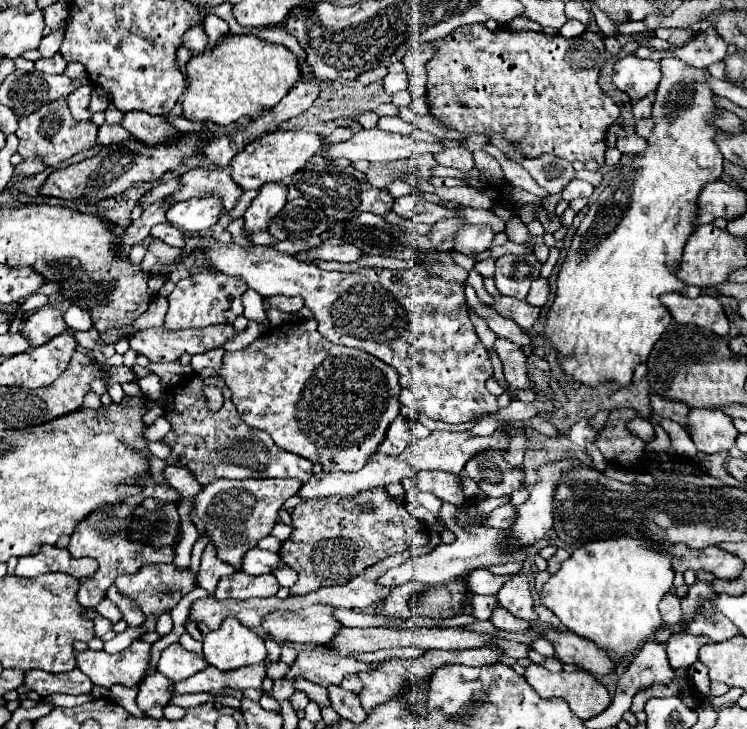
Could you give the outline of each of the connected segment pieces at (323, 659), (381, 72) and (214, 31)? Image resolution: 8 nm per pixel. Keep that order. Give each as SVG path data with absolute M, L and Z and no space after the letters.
M305 650L299 652L299 658L289 668L291 676L303 676L319 686L333 686L341 684L341 680L349 674L371 672L377 668L377 662L361 662L355 658L341 658L329 652Z
M375 68L375 70L369 70L369 72L363 72L357 80L363 82L363 84L371 84L371 82L377 82L377 80L383 80L387 76L387 68Z
M213 14L205 18L205 22L203 22L203 28L205 28L205 34L207 34L207 38L209 38L208 45L204 50L199 50L199 52L191 52L193 56L213 50L213 47L218 44L219 40L221 40L223 36L231 34L231 30L229 30L227 22L225 22L225 20L221 20L221 18L217 18L217 16L213 16Z

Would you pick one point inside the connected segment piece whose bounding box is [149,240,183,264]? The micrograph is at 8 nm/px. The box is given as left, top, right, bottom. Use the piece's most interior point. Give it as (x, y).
(166, 254)

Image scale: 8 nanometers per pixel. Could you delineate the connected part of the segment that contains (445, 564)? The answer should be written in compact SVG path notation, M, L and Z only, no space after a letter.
M444 502L442 504L439 519L441 519L447 528L456 534L456 540L453 544L439 544L433 552L423 554L423 556L411 556L407 562L387 570L381 578L379 578L379 586L401 586L407 582L423 582L423 584L431 584L431 586L445 586L447 582L455 580L457 576L469 572L469 570L477 570L477 568L489 568L491 564L505 564L507 560L511 562L523 562L529 554L529 550L517 550L515 554L507 554L507 550L497 550L497 546L503 546L503 534L507 534L507 530L483 530L483 526L477 528L463 529L454 524L454 516L456 506Z

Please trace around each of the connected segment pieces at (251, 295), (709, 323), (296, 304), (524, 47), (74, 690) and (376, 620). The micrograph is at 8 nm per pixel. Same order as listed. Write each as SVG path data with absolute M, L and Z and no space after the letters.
M247 290L247 294L243 294L243 307L243 314L248 320L256 321L262 325L268 322L263 306L263 297L255 290Z
M663 294L661 302L669 308L675 322L679 324L695 324L701 328L709 328L723 338L729 334L727 316L715 296L701 294L699 298L687 298L679 294Z
M271 296L267 298L267 304L289 314L297 314L303 308L303 300L299 296Z
M471 24L471 26L463 26L457 28L453 32L449 32L445 38L431 42L435 48L433 58L425 64L427 68L427 104L431 114L447 128L453 128L457 132L461 132L463 136L471 136L471 134L501 134L507 142L515 144L521 154L525 158L539 158L541 154L553 154L557 158L563 160L579 160L579 162L587 162L587 160L595 160L597 164L603 164L603 154L605 154L605 132L607 128L615 122L615 118L619 116L619 108L617 104L599 88L597 84L597 76L599 76L599 68L607 62L607 50L603 44L603 38L599 34L593 32L585 32L577 38L563 38L561 34L543 34L543 32L531 32L531 30L509 30L509 28L497 28L497 30L489 30L485 28L485 24Z
M73 668L71 672L63 674L43 674L43 670L27 672L25 684L31 686L39 696L51 696L51 694L91 694L91 682L87 682L87 676Z
M335 610L333 612L333 616L335 616L335 620L341 624L341 626L377 626L377 624L381 624L383 626L383 622L387 622L385 618L379 618L377 614L361 614L361 612L355 612L355 610Z

